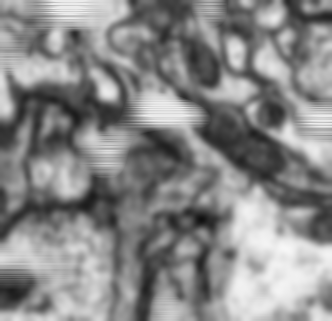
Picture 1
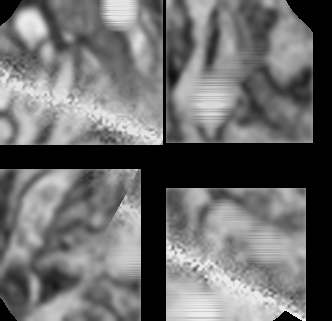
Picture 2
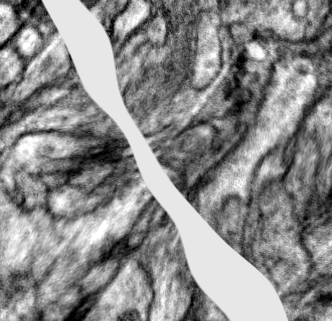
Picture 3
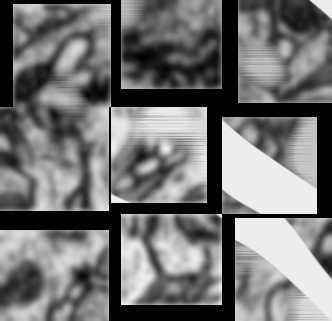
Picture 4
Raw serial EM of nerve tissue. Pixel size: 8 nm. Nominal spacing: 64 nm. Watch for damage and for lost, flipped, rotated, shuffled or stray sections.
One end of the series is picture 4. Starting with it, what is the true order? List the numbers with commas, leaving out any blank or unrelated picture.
4, 3, 2, 1

